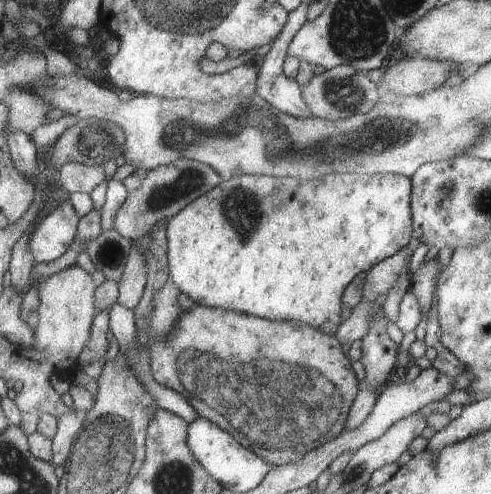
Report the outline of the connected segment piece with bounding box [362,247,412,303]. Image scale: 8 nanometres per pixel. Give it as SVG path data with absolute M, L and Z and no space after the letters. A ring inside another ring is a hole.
M402 248L393 256L370 268L366 274L366 279L364 279L362 299L366 302L384 303L390 288L398 282L398 276L408 272L411 261L410 254L412 254L410 248Z

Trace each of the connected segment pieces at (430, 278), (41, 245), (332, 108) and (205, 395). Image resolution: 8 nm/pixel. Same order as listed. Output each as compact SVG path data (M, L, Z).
M434 258L426 264L422 262L420 268L410 276L411 284L409 285L407 292L412 292L412 296L418 300L422 318L428 315L428 311L432 304L432 294L436 290L436 283L438 282L436 274L438 274L438 268L436 258Z
M70 201L46 216L30 238L38 263L54 262L66 256L76 244L80 221L78 210Z
M346 64L326 69L326 72L318 76L312 76L306 86L300 86L300 90L312 116L331 122L347 120L355 115L366 115L374 108L381 93L377 83L372 82L366 73Z
M200 304L190 308L190 310L180 312L178 324L174 324L174 328L170 330L170 336L166 336L166 340L153 342L149 346L149 352L150 360L152 360L150 362L152 376L154 376L154 380L158 384L168 386L168 388L176 390L178 394L183 394L201 418L210 420L219 428L228 432L243 448L266 460L266 463L272 467L298 462L308 452L333 440L336 436L340 436L344 431L344 424L346 424L350 408L352 408L352 404L363 385L356 378L352 368L353 362L345 356L341 343L334 335L325 334L308 324L294 320L272 321L240 312L224 310L224 308L208 308L208 306L200 306Z

